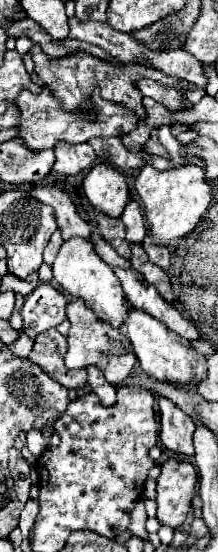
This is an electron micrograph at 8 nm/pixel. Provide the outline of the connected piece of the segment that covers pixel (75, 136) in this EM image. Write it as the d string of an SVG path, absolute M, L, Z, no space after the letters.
M41 88L39 94L33 94L29 90L23 90L17 96L17 106L21 110L21 138L25 140L27 148L31 150L45 150L45 148L53 148L55 142L65 140L71 144L81 144L91 140L93 136L119 136L129 134L137 128L137 116L125 108L123 104L113 104L109 100L101 100L101 92L93 92L93 100L91 100L91 110L89 112L65 112L61 108L61 104L57 104L57 98L53 96L53 92L49 92L49 88Z

